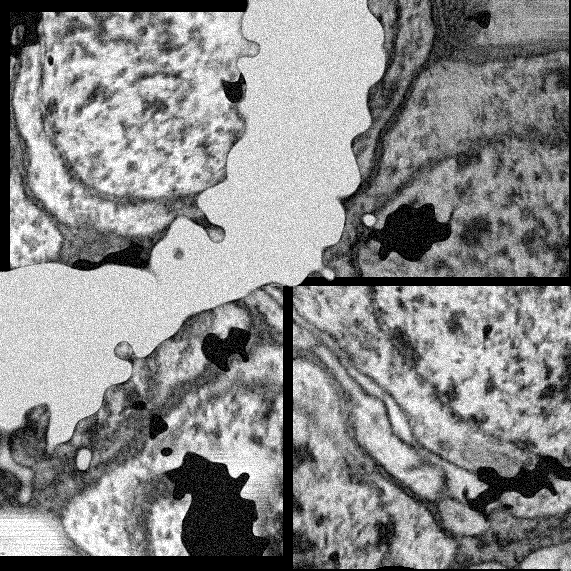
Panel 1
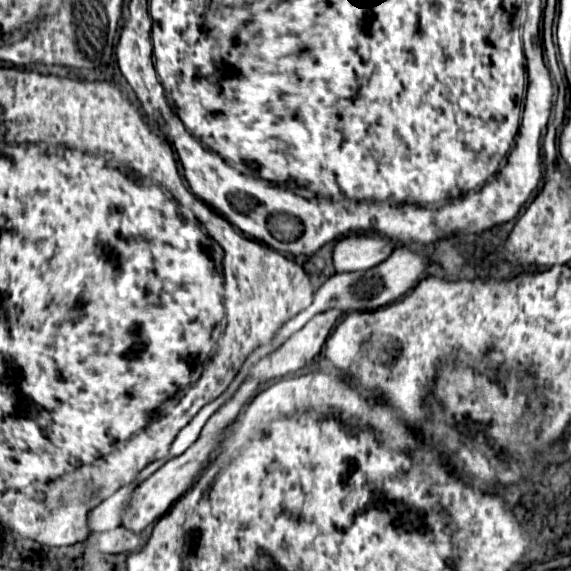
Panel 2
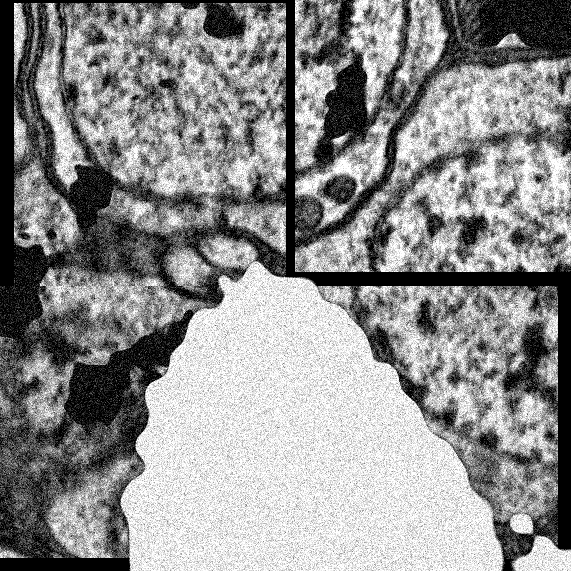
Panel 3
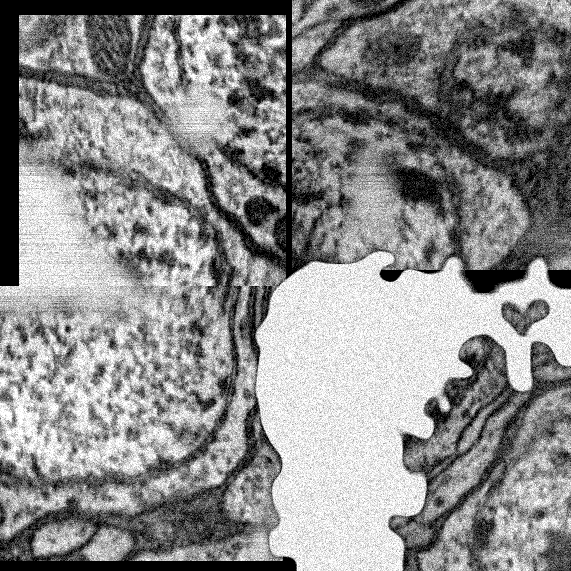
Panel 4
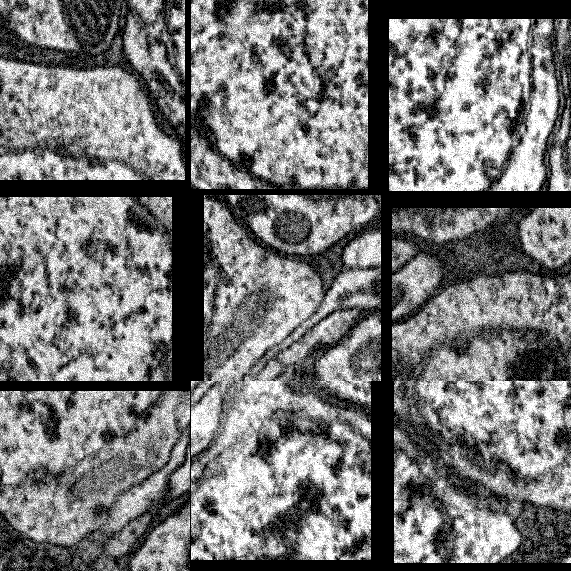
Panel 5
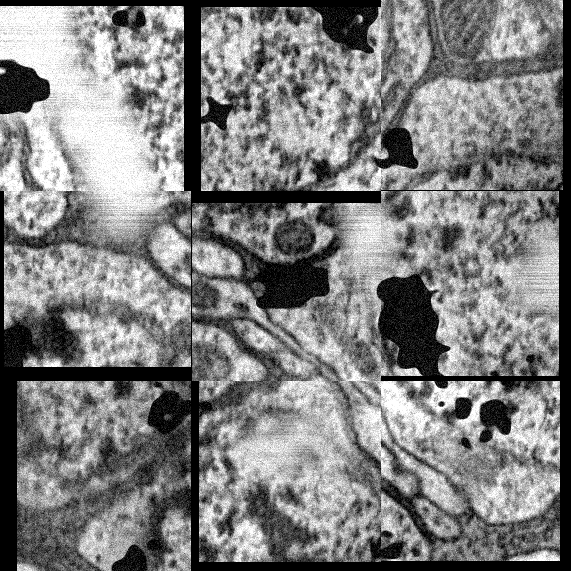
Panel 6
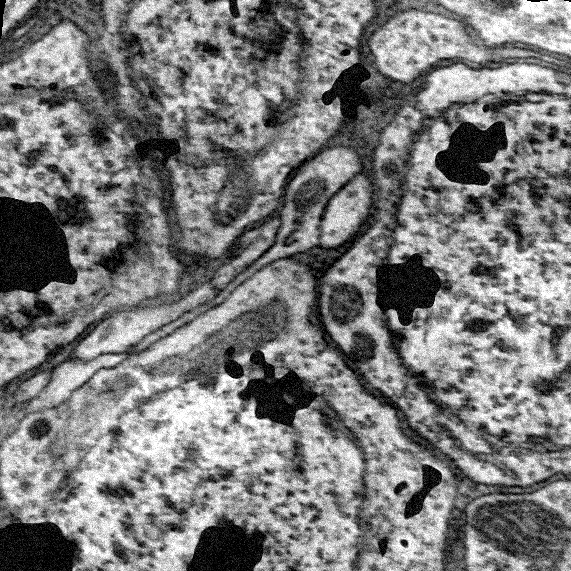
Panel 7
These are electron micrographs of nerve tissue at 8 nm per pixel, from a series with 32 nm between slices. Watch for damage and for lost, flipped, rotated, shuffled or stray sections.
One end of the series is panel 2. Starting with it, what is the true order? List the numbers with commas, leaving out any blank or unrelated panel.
2, 4, 3, 1, 6, 5, 7

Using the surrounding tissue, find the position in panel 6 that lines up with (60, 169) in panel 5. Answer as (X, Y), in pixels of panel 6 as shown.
(496, 180)

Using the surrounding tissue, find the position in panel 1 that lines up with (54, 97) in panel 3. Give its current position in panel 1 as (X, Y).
(32, 114)

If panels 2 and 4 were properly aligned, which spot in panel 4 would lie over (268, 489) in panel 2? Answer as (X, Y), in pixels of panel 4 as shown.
(561, 479)

